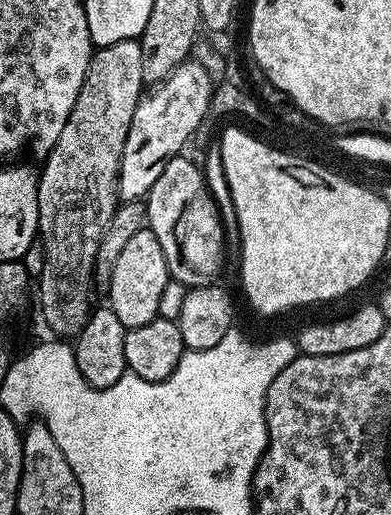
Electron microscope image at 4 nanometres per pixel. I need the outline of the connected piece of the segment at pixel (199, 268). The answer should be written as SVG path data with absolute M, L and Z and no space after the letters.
M186 155L173 157L144 200L148 227L160 239L160 251L164 251L171 278L187 287L215 284L222 269L222 252L227 252L228 246L199 162L189 161Z

